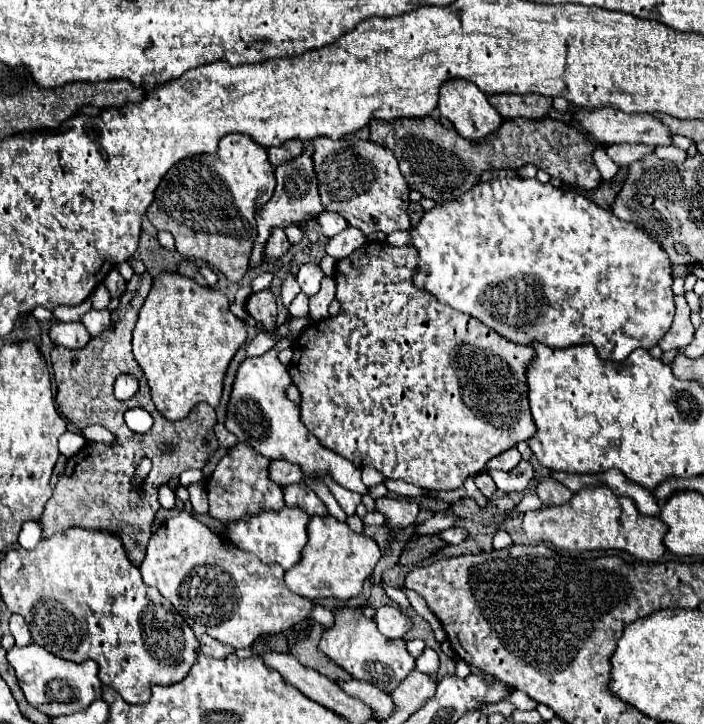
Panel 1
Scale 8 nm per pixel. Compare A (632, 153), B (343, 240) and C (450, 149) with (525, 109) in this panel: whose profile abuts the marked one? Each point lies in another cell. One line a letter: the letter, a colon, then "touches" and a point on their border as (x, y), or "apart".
A: apart
B: apart
C: touches (525, 117)

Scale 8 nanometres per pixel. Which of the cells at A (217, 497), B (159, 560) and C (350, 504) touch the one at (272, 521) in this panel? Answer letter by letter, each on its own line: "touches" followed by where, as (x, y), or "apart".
A: touches (253, 512)
B: touches (252, 553)
C: apart

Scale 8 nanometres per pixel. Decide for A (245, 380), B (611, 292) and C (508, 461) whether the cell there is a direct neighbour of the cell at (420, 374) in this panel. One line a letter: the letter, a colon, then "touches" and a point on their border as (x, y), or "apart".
A: touches (321, 443)
B: touches (457, 309)
C: touches (498, 454)

